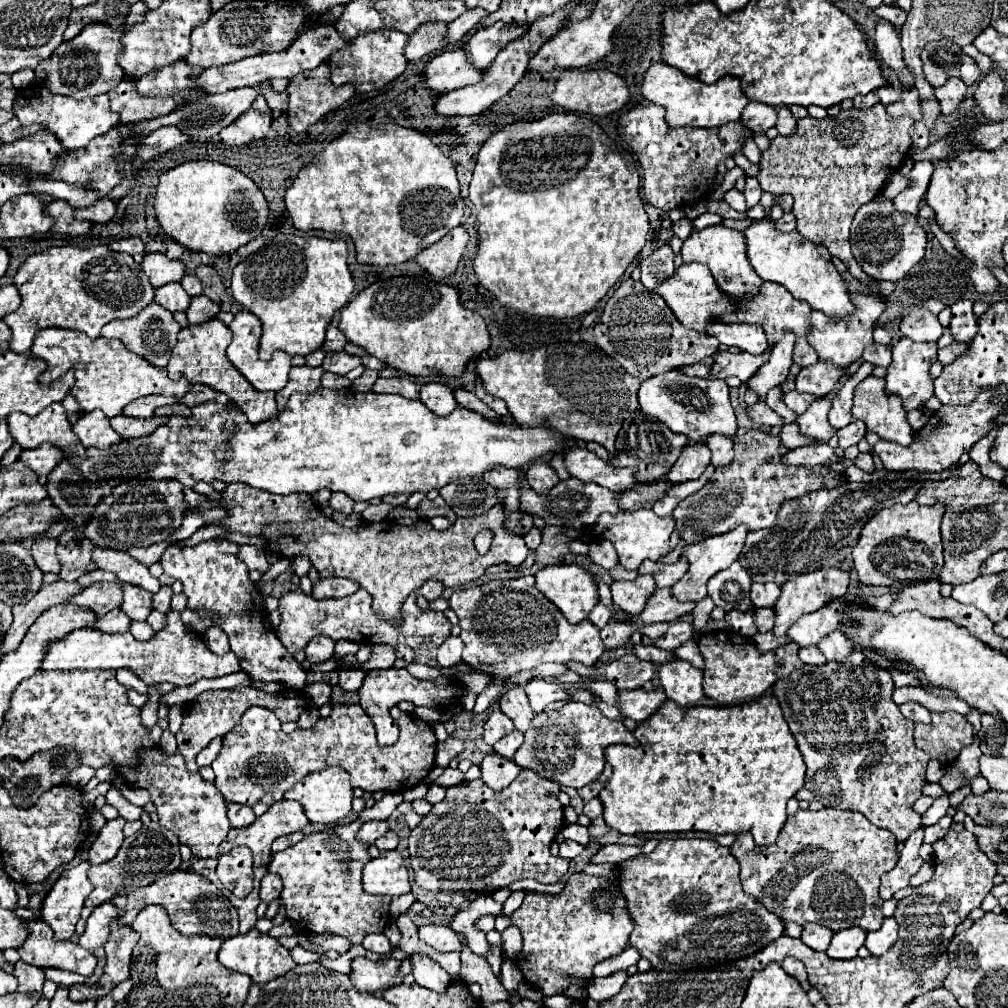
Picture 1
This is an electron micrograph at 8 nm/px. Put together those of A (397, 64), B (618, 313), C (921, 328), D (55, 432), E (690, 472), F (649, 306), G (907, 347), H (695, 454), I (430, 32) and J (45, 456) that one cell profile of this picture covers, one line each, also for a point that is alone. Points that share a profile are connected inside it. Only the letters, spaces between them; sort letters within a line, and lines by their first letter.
A
B F
C
D
E H
G
I
J

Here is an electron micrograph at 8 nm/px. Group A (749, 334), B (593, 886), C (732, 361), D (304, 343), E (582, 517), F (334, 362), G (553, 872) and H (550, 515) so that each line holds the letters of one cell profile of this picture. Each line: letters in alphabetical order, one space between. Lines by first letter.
A
B
C
D
E H
F
G

